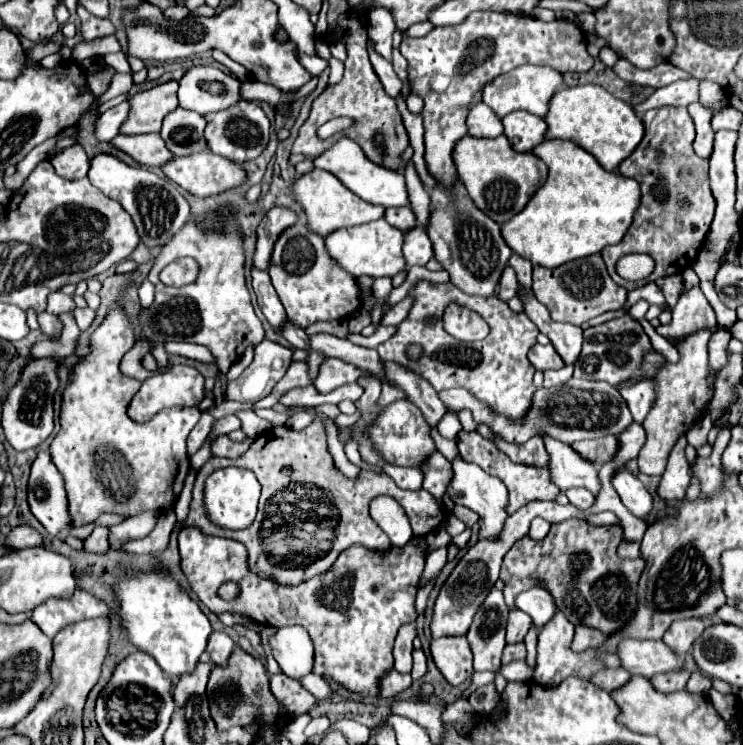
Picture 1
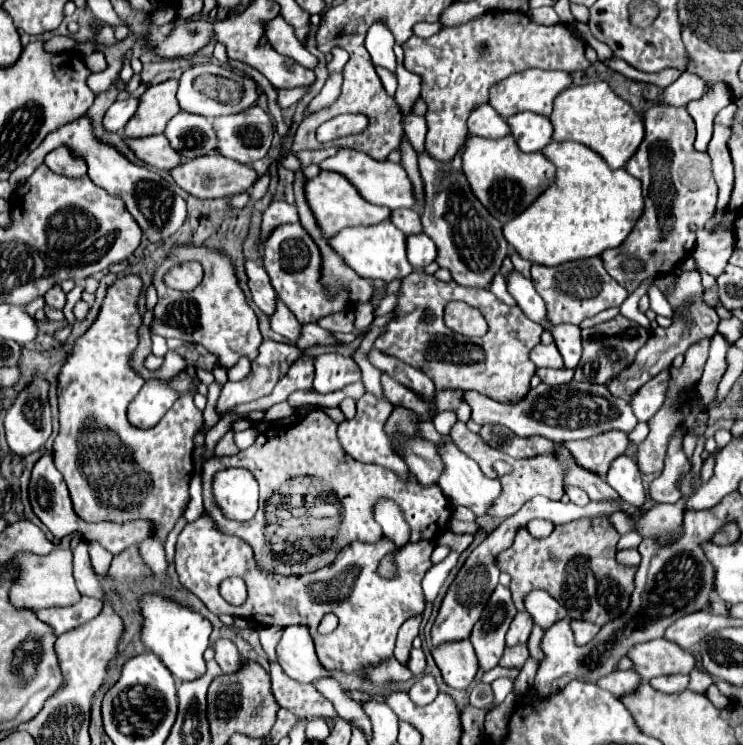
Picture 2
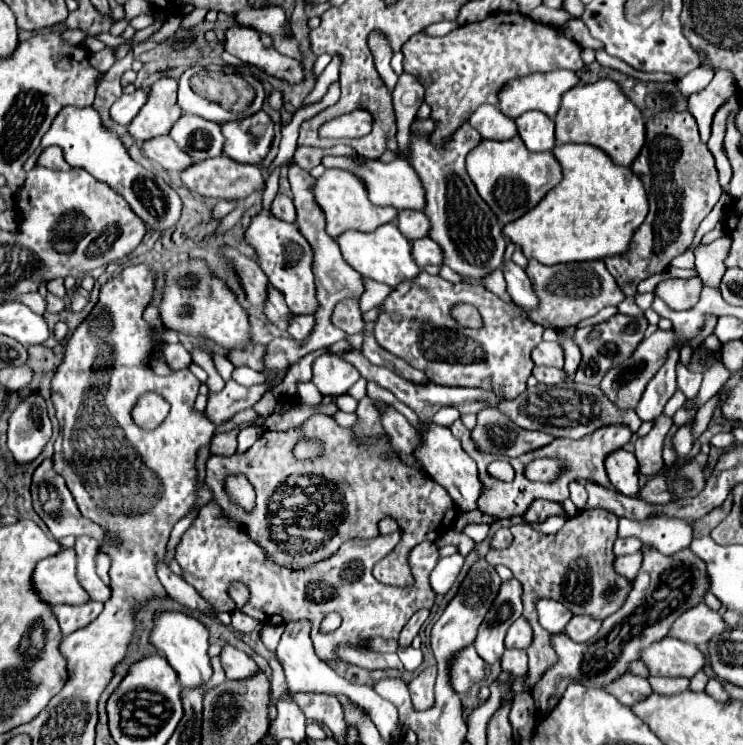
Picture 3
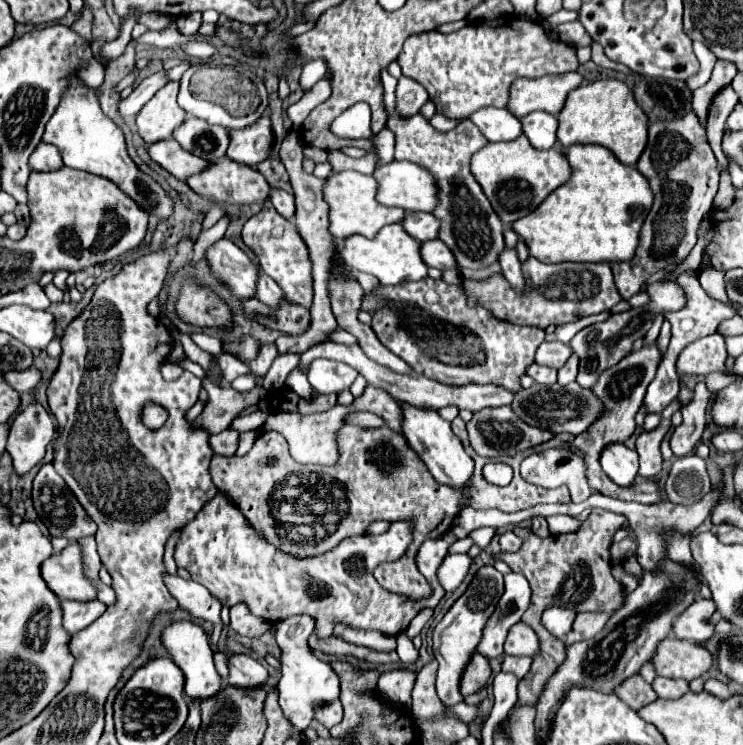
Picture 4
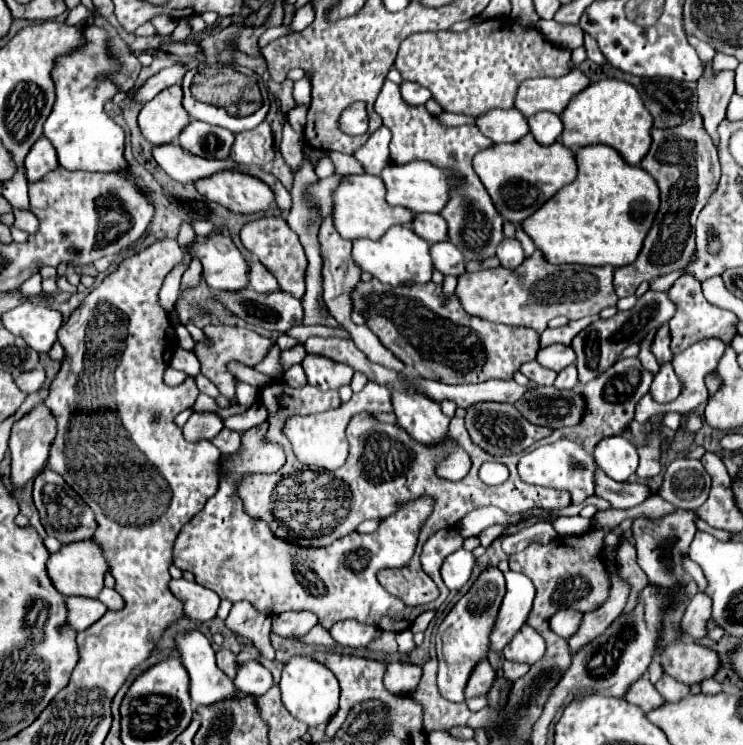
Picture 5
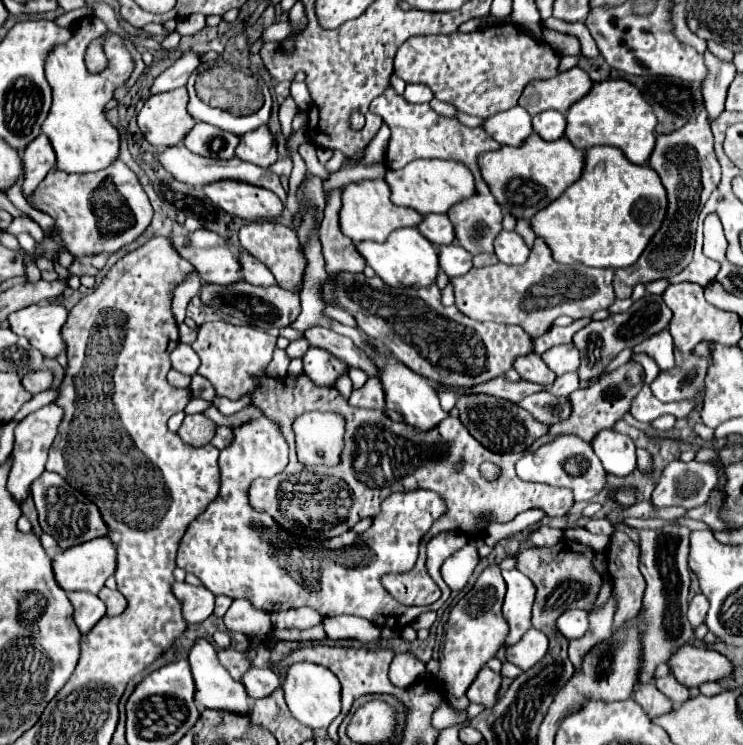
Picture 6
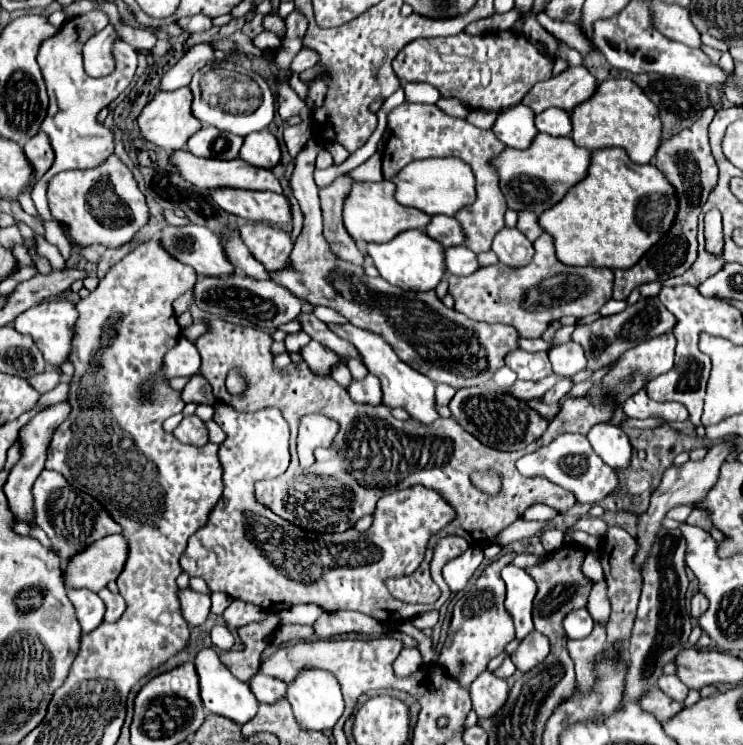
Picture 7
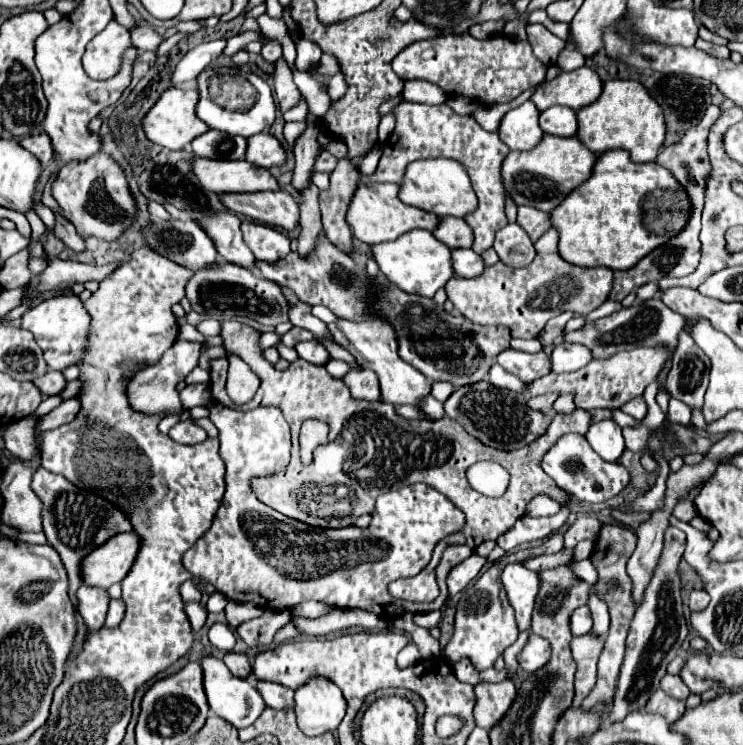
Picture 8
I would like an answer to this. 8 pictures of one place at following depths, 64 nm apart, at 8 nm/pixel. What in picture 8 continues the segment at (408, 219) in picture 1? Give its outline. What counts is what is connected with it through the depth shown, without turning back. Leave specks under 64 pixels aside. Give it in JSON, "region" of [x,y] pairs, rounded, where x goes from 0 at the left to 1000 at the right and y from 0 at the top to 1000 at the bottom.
{"region":[[[608,290],[595,293],[581,314],[592,325],[598,325],[603,333],[633,333],[635,330],[635,309],[622,293],[608,293]]]}

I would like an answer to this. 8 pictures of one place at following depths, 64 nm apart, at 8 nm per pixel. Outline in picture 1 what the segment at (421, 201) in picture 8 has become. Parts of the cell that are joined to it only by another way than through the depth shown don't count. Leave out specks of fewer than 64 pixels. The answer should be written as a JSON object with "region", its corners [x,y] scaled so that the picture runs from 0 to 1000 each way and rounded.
{"region":[[[468,183],[455,185],[450,196],[444,196],[439,204],[433,204],[428,212],[423,212],[423,226],[431,226],[431,228],[439,228],[439,231],[450,234],[471,258],[479,258],[479,263],[485,263],[487,268],[493,268],[498,274],[511,274],[517,279],[546,277],[549,274],[544,234],[511,226],[509,220],[501,220],[490,209],[487,199]]]}

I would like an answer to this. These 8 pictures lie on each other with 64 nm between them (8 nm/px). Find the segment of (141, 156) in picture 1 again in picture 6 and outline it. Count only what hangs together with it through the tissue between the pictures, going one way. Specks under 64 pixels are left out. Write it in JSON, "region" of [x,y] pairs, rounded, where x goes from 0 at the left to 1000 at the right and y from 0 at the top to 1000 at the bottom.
{"region":[[[237,193],[237,196],[229,196],[229,199],[218,201],[218,204],[213,207],[213,215],[215,215],[215,220],[218,220],[240,244],[248,244],[248,247],[275,250],[275,247],[283,247],[283,244],[291,244],[291,242],[299,242],[299,239],[312,239],[312,242],[326,239],[326,242],[334,244],[334,247],[345,247],[345,250],[353,250],[353,252],[366,255],[380,271],[385,271],[385,255],[380,252],[377,239],[374,239],[371,234],[366,234],[361,226],[350,226],[350,223],[326,217],[326,215],[320,215],[320,212],[285,215],[285,212],[275,212],[275,209],[266,209],[266,207],[253,204],[253,199],[250,199],[248,193]]]}

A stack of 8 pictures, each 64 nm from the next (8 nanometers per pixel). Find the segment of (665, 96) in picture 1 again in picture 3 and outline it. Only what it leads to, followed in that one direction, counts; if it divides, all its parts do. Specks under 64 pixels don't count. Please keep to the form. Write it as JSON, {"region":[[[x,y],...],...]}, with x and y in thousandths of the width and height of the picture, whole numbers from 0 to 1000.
{"region":[[[937,91],[934,97],[926,97],[921,105],[910,107],[910,118],[918,129],[931,129],[942,123],[953,110],[958,107],[958,97],[953,91]]]}

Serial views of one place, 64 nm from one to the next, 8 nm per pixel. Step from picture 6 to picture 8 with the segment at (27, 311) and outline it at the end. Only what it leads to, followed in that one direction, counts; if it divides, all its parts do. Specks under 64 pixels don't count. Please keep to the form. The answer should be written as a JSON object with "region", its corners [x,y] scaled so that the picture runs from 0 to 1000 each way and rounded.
{"region":[[[81,395],[81,397],[73,397],[73,400],[57,403],[46,413],[40,413],[30,424],[27,440],[40,443],[46,448],[48,462],[57,467],[59,481],[62,481],[67,494],[86,497],[86,494],[92,494],[92,491],[110,483],[113,467],[116,467],[118,435],[121,435],[121,424],[113,416],[108,400],[100,397],[100,395]]]}

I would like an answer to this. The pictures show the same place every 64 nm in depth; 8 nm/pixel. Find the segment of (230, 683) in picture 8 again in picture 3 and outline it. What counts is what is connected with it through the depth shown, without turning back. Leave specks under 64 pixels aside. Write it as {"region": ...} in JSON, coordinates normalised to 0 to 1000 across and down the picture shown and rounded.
{"region":[[[221,819],[221,821],[207,821],[207,843],[202,848],[202,864],[226,886],[226,891],[237,899],[240,913],[245,918],[245,923],[261,923],[275,918],[283,905],[283,889],[280,889],[280,843],[245,821],[231,821],[231,819]]]}

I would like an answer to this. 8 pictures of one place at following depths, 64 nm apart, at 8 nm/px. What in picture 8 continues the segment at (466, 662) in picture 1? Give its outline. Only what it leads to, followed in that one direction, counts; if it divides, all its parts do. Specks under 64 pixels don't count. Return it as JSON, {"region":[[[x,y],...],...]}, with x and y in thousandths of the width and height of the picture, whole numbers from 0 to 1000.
{"region":[[[678,913],[670,918],[646,915],[638,921],[641,948],[638,948],[638,966],[646,977],[659,977],[673,966],[684,945],[689,945],[689,934],[694,934],[694,921],[689,913]]]}

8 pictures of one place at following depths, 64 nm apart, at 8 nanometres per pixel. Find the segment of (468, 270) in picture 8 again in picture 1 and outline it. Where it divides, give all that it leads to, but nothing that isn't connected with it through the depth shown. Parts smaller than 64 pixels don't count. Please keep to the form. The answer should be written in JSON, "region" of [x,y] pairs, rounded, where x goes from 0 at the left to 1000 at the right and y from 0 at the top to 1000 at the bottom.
{"region":[[[557,303],[549,311],[544,311],[544,346],[546,357],[573,357],[573,352],[581,346],[581,325],[568,303]]]}

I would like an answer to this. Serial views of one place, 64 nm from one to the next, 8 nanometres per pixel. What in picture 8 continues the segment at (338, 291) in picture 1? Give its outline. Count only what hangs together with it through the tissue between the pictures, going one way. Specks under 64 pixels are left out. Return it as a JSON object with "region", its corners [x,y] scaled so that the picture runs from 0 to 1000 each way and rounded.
{"region":[[[326,298],[328,325],[339,336],[339,341],[353,352],[374,352],[390,338],[390,322],[380,311],[366,303],[350,298]]]}

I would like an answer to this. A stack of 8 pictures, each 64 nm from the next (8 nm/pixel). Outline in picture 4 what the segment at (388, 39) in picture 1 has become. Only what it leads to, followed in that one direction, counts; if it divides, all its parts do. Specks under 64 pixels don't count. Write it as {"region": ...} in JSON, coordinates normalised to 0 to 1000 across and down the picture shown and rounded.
{"region":[[[520,91],[511,97],[514,113],[520,121],[520,148],[525,153],[522,172],[533,180],[533,215],[549,215],[557,217],[573,228],[587,242],[590,252],[590,274],[584,279],[584,290],[592,295],[592,311],[590,322],[603,328],[603,333],[611,341],[611,349],[616,360],[635,360],[649,362],[659,354],[670,352],[676,336],[678,336],[678,317],[676,317],[676,301],[662,277],[657,274],[657,266],[651,263],[649,252],[641,247],[638,236],[633,234],[633,209],[643,204],[643,199],[651,199],[657,188],[646,180],[646,174],[633,164],[622,161],[611,174],[606,177],[587,177],[573,158],[560,153],[557,158],[541,161],[530,150],[530,102],[522,99]]]}

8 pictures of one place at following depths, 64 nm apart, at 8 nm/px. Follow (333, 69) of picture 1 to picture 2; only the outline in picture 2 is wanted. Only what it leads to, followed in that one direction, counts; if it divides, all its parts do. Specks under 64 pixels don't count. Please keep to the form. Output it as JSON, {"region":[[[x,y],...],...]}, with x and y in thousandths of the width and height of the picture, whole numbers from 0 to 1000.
{"region":[[[458,97],[444,99],[444,105],[439,107],[439,113],[436,113],[433,123],[431,123],[420,137],[417,137],[417,142],[412,145],[409,156],[417,156],[417,153],[423,153],[425,148],[431,148],[431,145],[436,145],[436,142],[447,140],[447,137],[452,134],[455,123],[458,123],[458,113],[460,113],[460,99],[458,99]]]}

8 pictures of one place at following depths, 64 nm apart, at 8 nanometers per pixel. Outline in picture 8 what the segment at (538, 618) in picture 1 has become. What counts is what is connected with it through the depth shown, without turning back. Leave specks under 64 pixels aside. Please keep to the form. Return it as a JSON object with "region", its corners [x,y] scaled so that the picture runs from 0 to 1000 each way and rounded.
{"region":[[[781,813],[773,819],[767,830],[767,846],[770,846],[770,854],[786,854],[797,846],[797,827],[791,813]]]}

